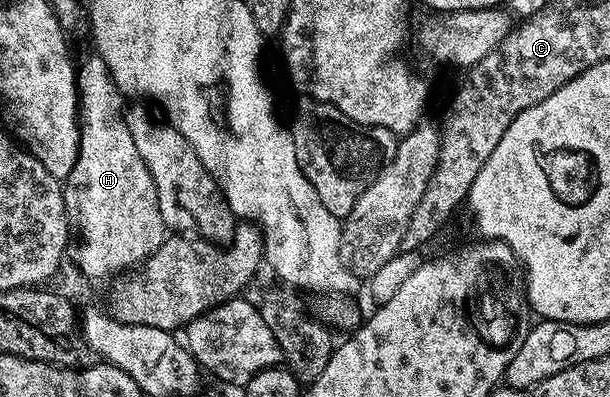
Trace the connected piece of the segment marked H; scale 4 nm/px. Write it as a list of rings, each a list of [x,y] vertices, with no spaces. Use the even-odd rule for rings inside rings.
[[[91,54],[86,61],[76,68],[78,93],[78,161],[72,166],[72,174],[62,184],[62,197],[66,207],[67,221],[72,225],[76,236],[82,241],[73,245],[73,263],[87,281],[106,280],[121,277],[139,265],[155,252],[168,235],[164,218],[160,214],[160,202],[156,194],[156,186],[152,182],[152,174],[148,166],[144,166],[144,158],[136,151],[132,143],[132,134],[128,134],[128,126],[124,115],[124,93],[112,78],[104,58]]]

